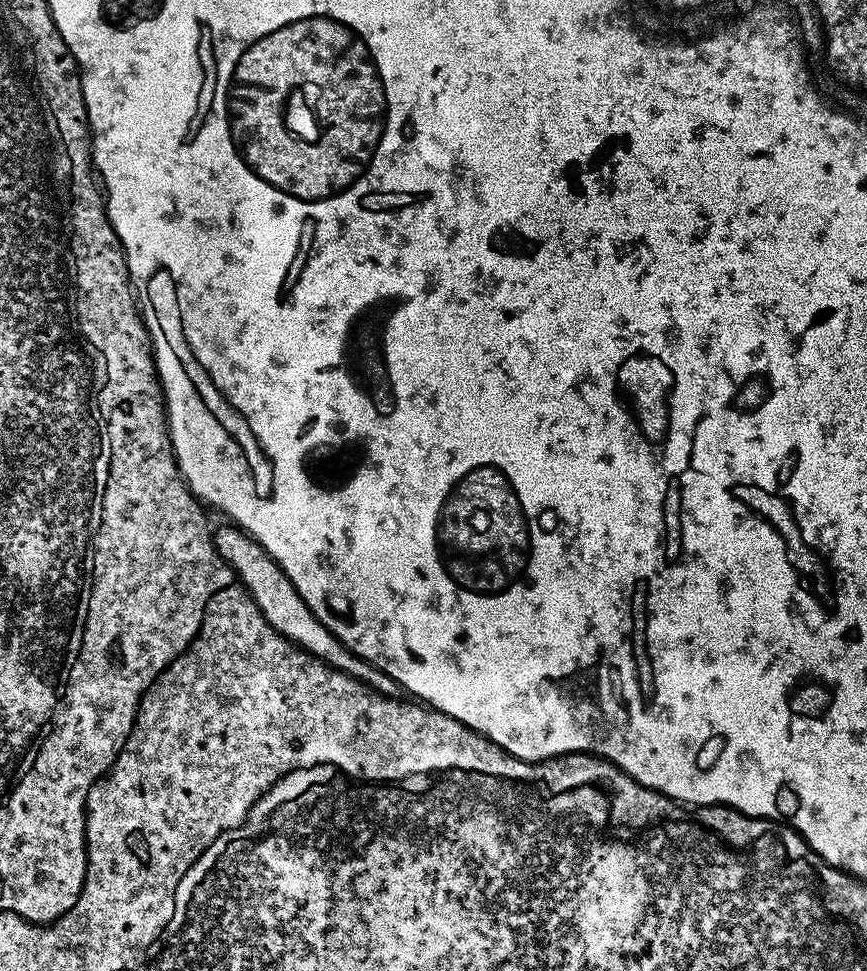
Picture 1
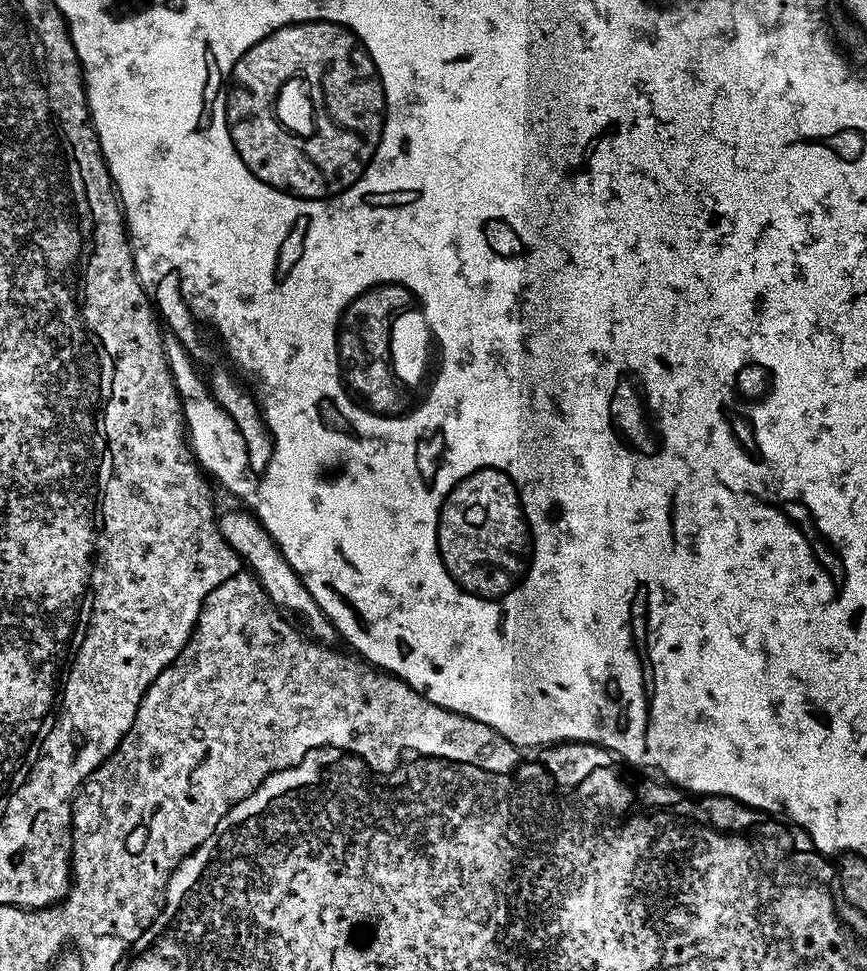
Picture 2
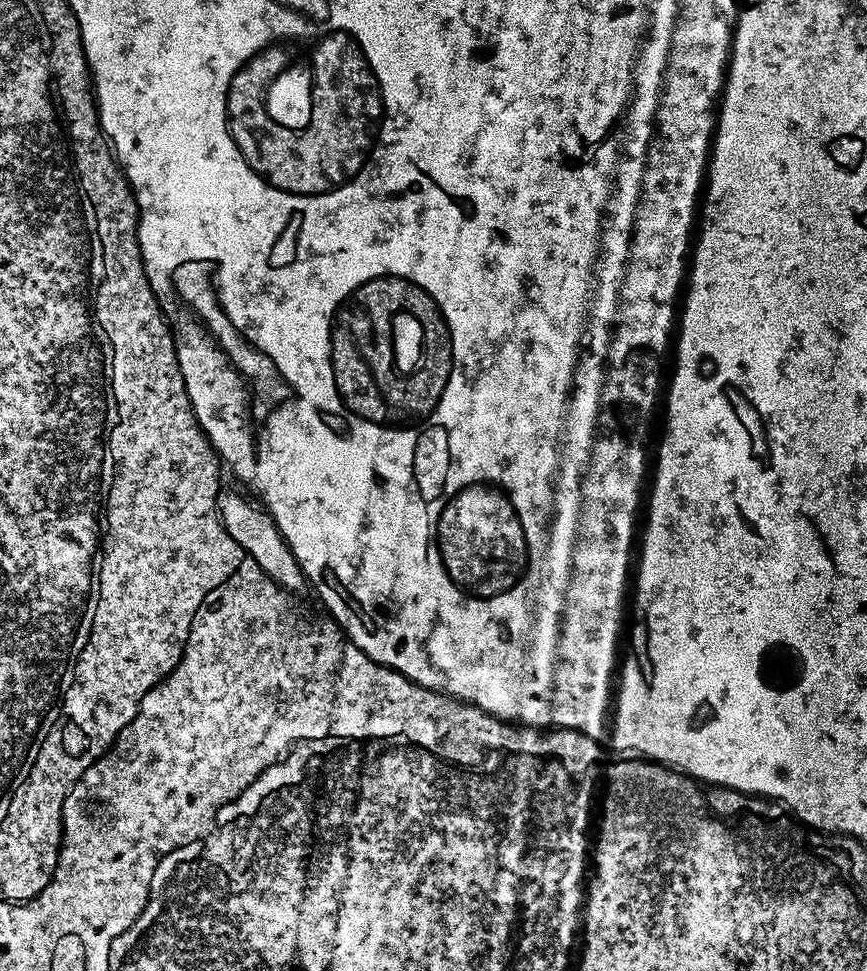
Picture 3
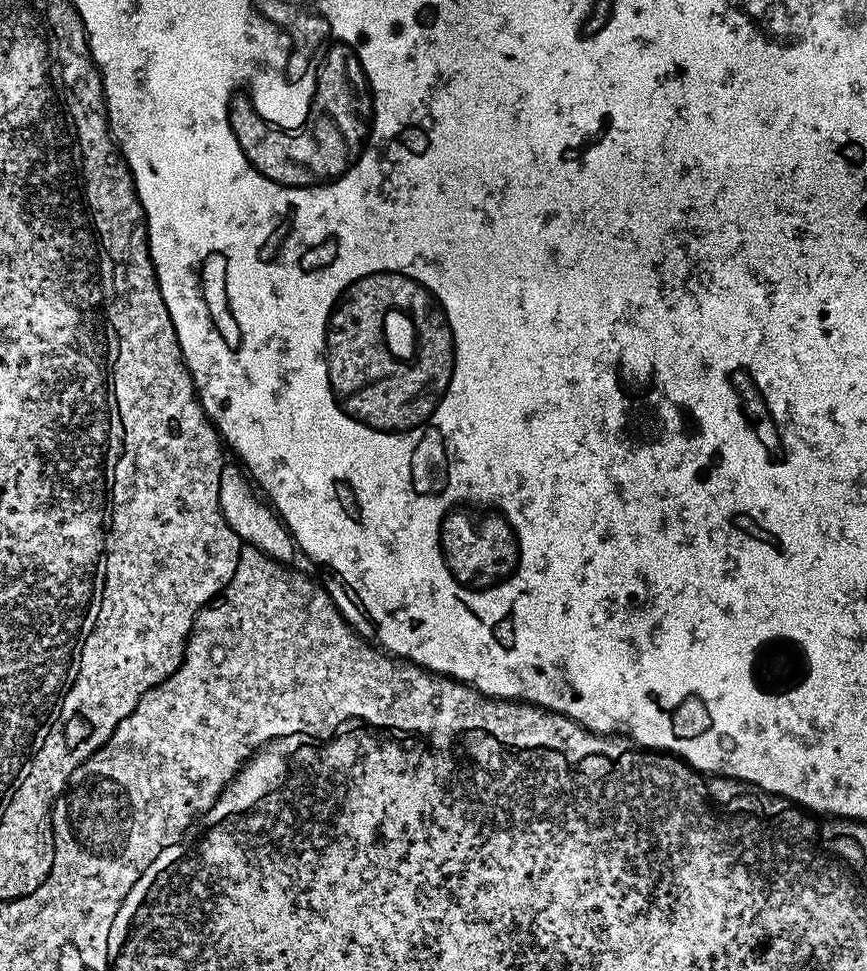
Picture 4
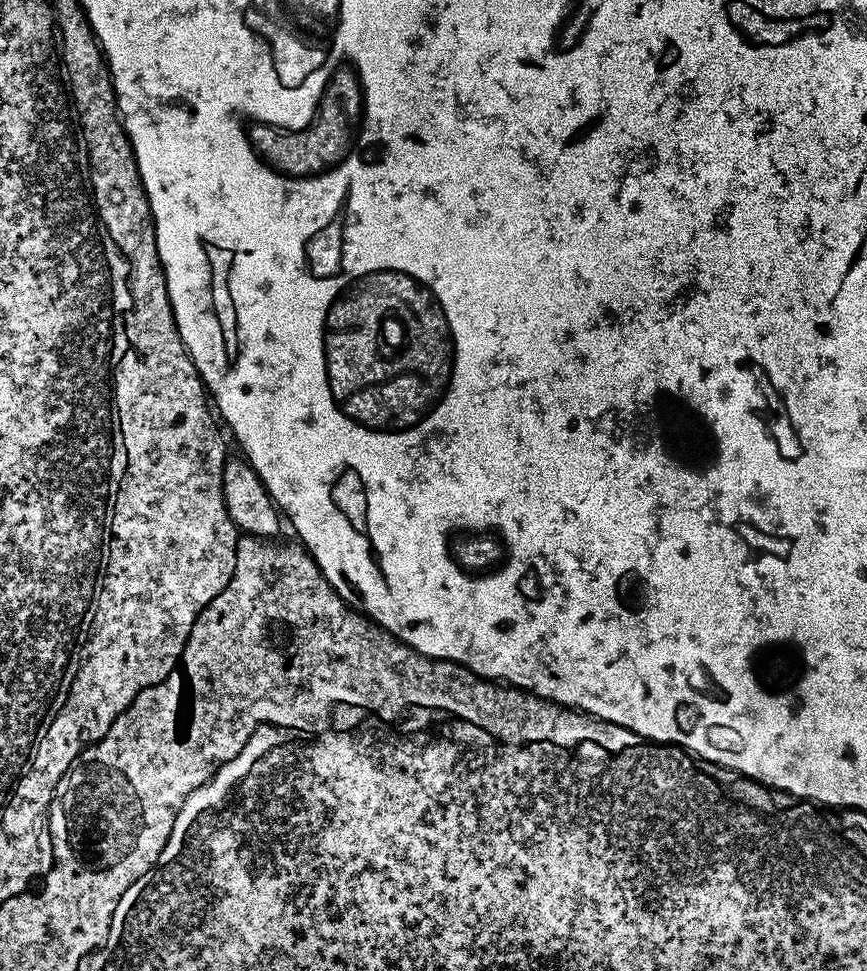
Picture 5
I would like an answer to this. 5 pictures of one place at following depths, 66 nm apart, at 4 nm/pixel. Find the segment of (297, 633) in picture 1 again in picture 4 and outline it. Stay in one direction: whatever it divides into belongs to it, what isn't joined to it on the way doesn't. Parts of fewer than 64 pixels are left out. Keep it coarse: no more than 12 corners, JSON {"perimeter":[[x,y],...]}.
{"perimeter":[[225,463],[220,513],[247,547],[291,565],[295,540],[245,469]]}

